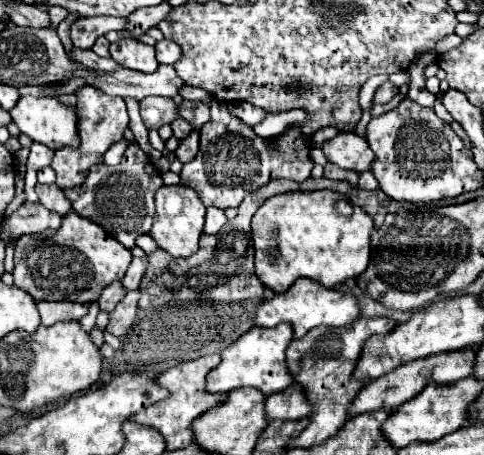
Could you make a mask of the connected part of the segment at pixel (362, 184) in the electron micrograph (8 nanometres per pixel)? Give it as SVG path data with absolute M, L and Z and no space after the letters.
M363 171L363 173L359 175L359 183L357 183L357 187L359 187L359 189L367 189L367 191L371 191L371 189L377 189L379 183L377 183L377 179L371 175L371 171Z

